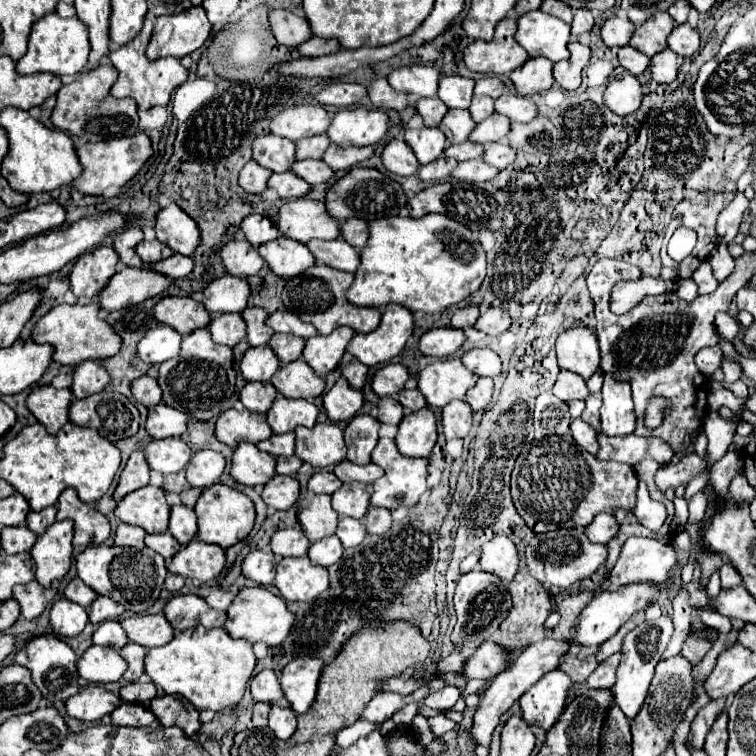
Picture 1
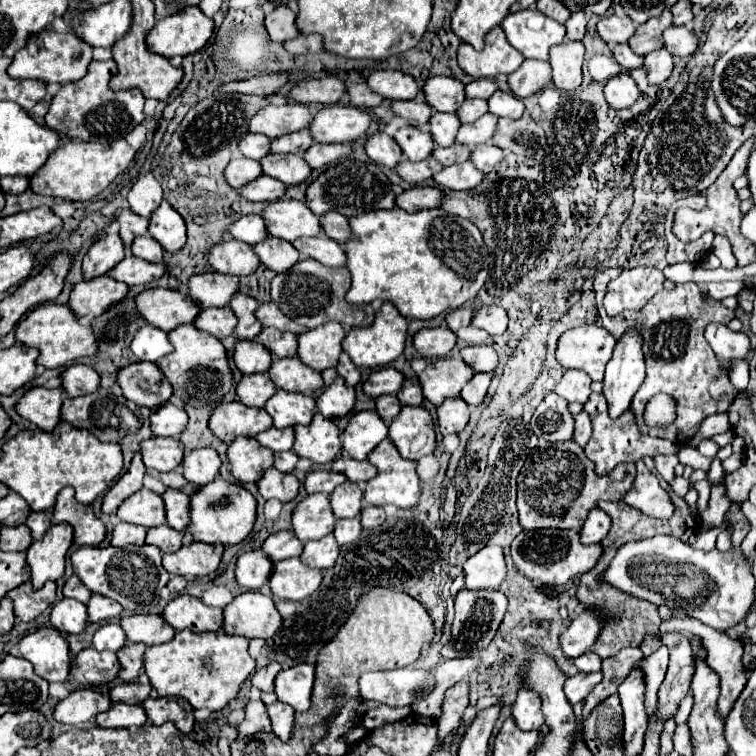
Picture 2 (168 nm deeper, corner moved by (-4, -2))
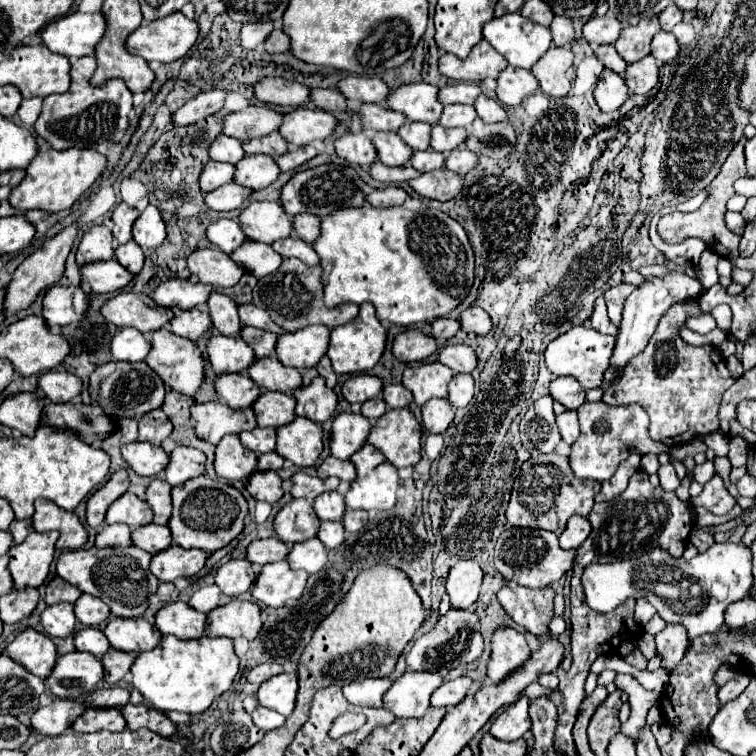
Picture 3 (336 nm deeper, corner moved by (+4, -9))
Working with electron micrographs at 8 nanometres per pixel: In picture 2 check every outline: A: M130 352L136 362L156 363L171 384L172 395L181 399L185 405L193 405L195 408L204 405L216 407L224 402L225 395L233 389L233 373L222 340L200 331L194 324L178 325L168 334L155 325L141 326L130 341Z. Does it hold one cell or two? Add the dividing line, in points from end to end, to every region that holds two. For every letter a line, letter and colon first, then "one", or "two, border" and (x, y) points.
A: two, border (168, 334), (167, 336), (173, 350), (165, 354), (157, 363)

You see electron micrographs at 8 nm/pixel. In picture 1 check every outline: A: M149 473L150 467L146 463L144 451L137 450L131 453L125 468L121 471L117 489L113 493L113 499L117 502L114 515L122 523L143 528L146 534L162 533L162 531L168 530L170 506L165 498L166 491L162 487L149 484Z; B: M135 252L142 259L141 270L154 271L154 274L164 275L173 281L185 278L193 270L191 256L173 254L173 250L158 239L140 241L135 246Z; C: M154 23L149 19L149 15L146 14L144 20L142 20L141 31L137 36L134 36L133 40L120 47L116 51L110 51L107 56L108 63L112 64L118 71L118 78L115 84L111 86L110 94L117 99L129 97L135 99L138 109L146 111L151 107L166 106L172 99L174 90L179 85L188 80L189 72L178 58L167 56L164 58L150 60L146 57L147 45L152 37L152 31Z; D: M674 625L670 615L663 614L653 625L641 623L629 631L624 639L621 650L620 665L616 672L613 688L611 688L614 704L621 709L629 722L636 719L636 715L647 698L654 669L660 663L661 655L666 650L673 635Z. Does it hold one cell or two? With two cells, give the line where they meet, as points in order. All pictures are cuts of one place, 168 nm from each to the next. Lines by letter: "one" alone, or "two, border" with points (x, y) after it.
A: two, border (148, 484), (125, 494), (117, 502)
B: two, border (172, 254), (159, 261), (142, 262)
C: one
D: one

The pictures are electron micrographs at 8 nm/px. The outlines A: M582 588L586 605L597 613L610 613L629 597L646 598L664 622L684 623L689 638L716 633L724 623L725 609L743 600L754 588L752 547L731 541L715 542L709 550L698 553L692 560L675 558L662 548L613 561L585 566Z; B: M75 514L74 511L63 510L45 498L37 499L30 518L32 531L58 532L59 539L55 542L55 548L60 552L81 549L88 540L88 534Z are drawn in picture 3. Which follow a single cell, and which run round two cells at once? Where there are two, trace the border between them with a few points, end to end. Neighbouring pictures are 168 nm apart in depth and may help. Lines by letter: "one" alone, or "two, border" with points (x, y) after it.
A: one
B: one

